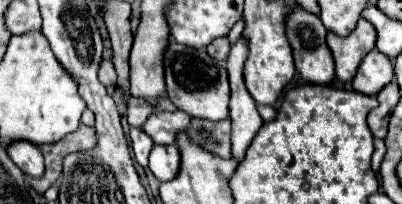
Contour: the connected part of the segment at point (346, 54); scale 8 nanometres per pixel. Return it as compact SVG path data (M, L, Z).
M365 18L359 20L357 28L341 38L335 32L327 34L327 44L335 58L335 72L337 78L343 82L351 82L363 56L375 48L375 28Z

